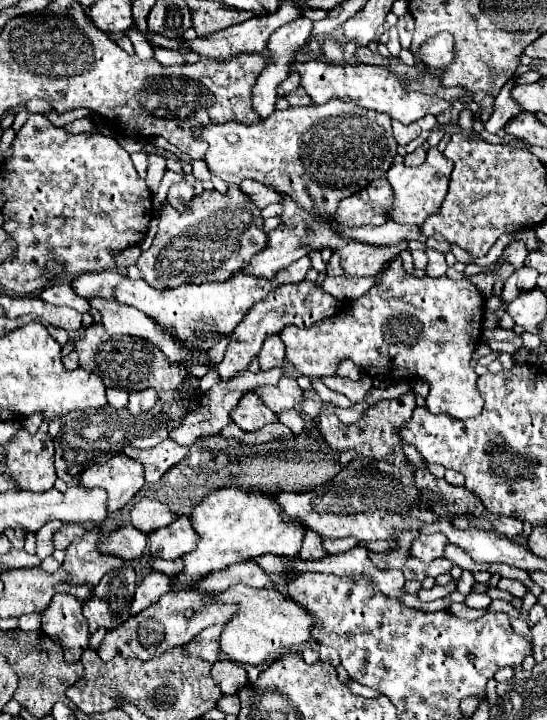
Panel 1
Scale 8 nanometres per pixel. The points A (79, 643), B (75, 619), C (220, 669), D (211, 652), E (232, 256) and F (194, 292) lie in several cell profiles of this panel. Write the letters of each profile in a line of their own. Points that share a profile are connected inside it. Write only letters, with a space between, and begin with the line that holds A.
A B
C
D
E
F

